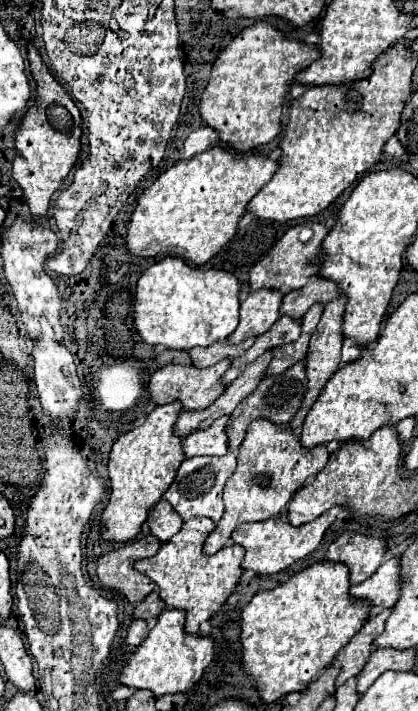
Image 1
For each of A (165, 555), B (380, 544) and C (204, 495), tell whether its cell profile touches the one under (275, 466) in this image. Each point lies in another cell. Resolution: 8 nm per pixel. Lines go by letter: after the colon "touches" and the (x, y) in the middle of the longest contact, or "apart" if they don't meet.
A: touches (205, 540)
B: apart
C: touches (224, 487)

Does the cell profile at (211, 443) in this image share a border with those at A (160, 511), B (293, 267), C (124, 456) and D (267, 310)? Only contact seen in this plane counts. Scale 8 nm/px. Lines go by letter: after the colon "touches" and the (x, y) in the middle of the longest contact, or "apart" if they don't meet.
A: apart
B: apart
C: touches (183, 449)
D: apart

